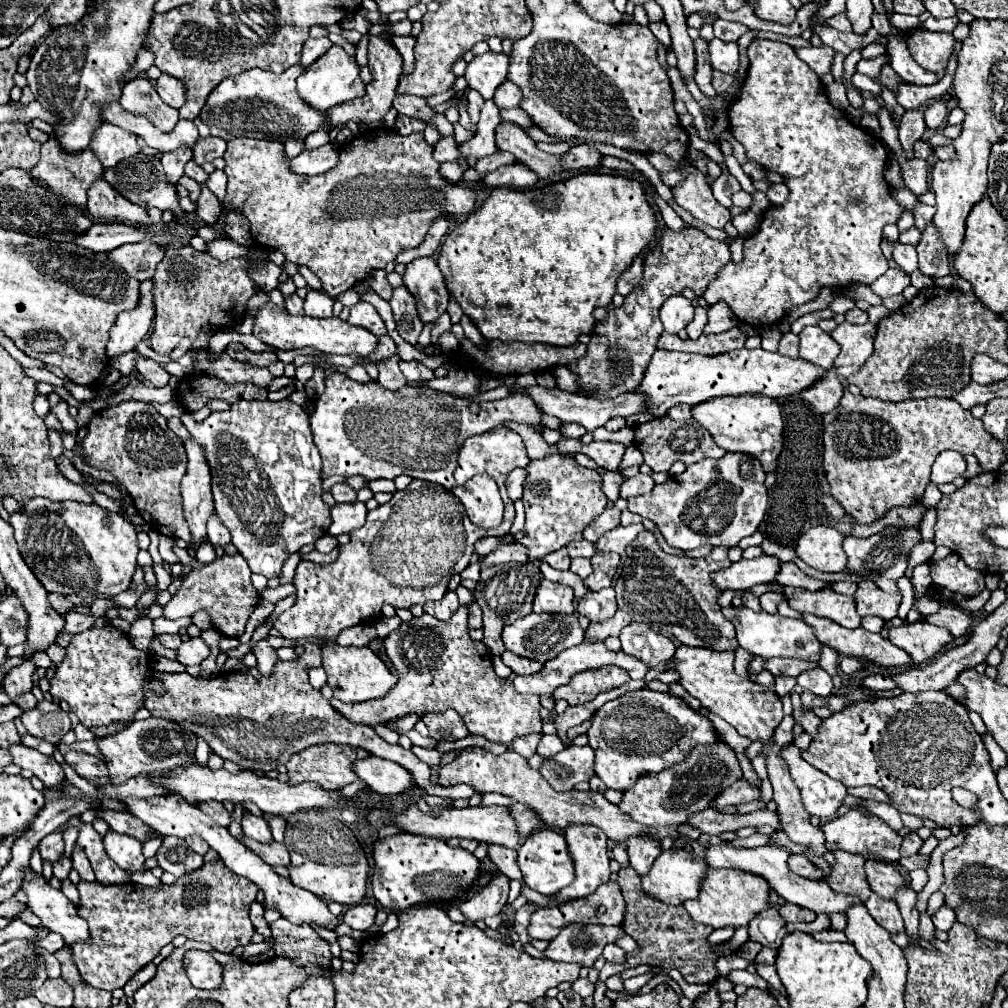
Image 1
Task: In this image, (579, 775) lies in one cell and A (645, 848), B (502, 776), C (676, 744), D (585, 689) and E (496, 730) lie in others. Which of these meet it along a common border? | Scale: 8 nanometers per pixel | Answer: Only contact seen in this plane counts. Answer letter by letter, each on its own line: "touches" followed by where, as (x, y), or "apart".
A: apart
B: touches (551, 785)
C: touches (594, 758)
D: apart
E: apart

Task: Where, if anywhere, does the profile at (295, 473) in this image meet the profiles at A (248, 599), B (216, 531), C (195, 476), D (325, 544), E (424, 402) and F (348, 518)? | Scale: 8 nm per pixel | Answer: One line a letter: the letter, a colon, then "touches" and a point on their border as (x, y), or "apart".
A: touches (246, 562)
B: touches (224, 525)
C: touches (209, 472)
D: touches (320, 537)
E: touches (315, 446)
F: touches (330, 522)

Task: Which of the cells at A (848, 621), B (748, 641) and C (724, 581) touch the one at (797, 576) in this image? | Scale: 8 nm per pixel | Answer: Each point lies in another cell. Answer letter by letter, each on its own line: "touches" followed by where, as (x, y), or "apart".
A: touches (806, 588)
B: apart
C: touches (778, 570)

